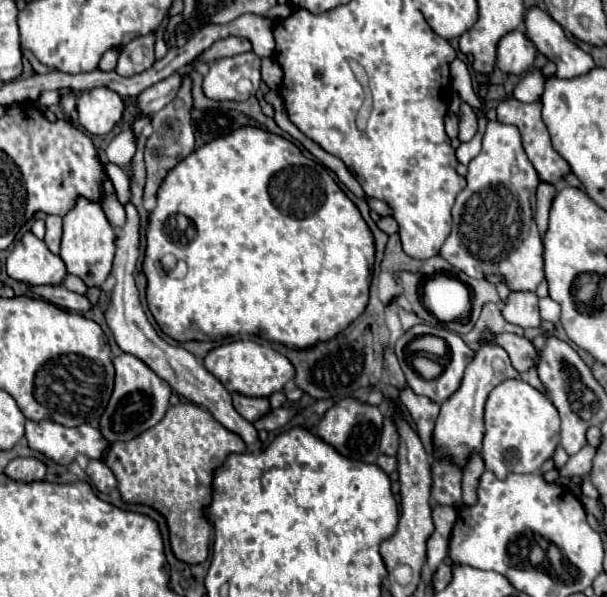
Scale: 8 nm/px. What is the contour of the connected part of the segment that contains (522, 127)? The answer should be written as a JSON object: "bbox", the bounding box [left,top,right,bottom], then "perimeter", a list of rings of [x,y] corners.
{"bbox":[497,97,571,189],"perimeter":[[[507,97],[505,101],[501,101],[497,105],[497,121],[499,123],[511,123],[515,125],[519,131],[521,131],[521,139],[523,139],[523,147],[525,147],[525,153],[529,157],[529,161],[533,163],[537,175],[539,175],[539,181],[543,183],[551,183],[555,189],[561,189],[565,183],[563,179],[571,173],[571,167],[569,163],[551,147],[551,141],[549,141],[549,133],[547,133],[547,127],[541,119],[541,99],[533,101],[533,103],[521,103],[517,101],[515,97]]]}

